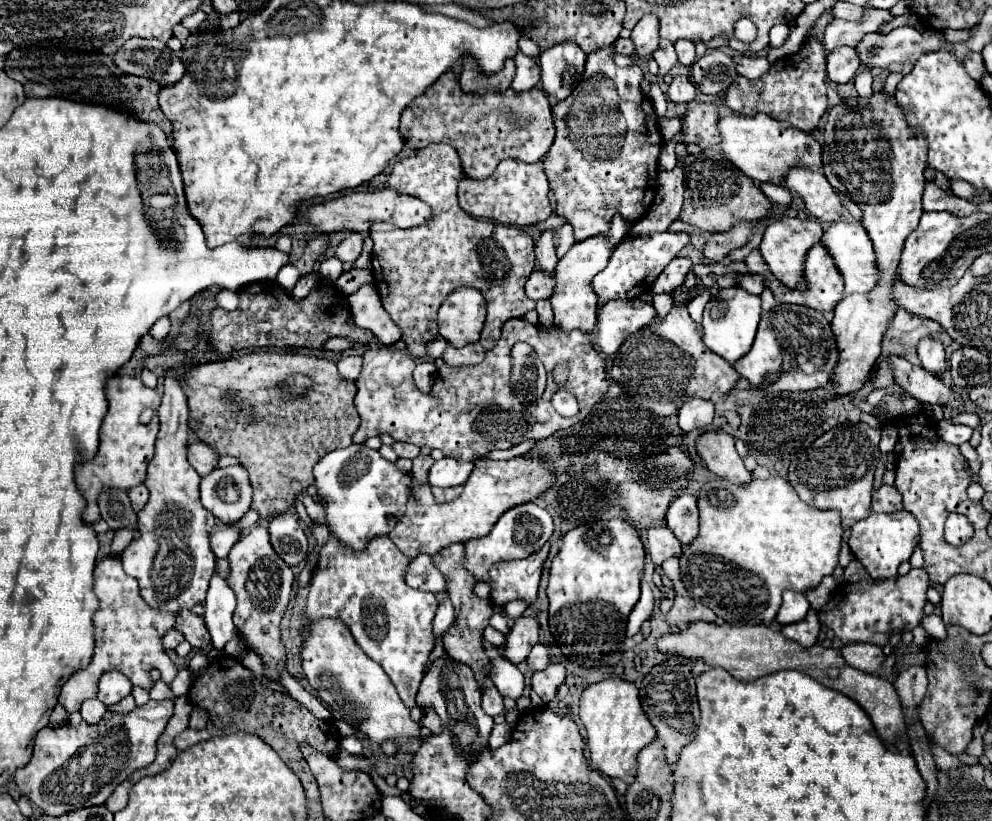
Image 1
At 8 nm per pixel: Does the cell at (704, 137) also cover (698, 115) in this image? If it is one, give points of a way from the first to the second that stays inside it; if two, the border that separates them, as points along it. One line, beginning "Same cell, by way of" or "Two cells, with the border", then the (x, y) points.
Same cell, by way of (698, 126)

